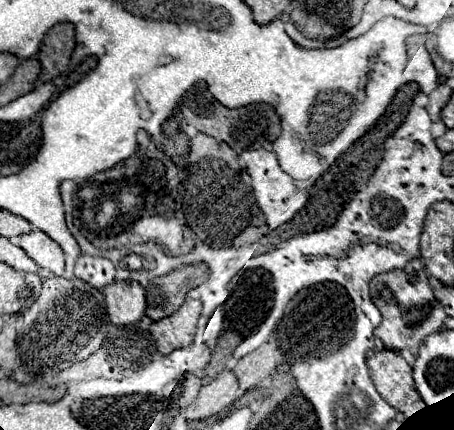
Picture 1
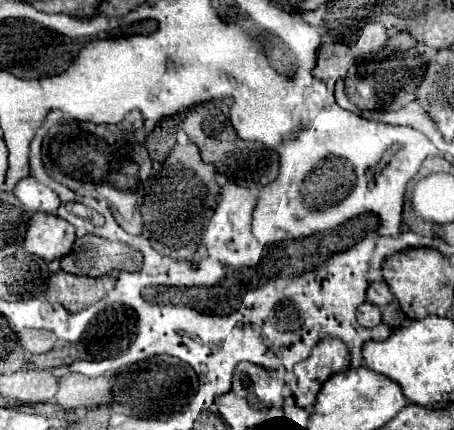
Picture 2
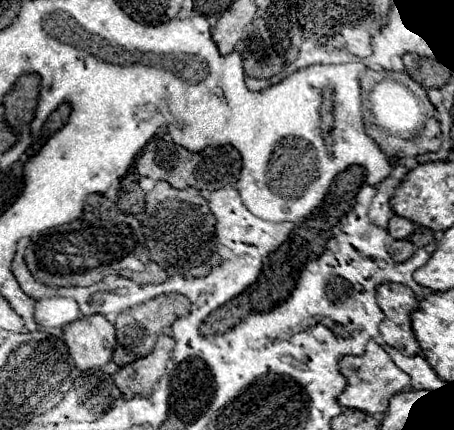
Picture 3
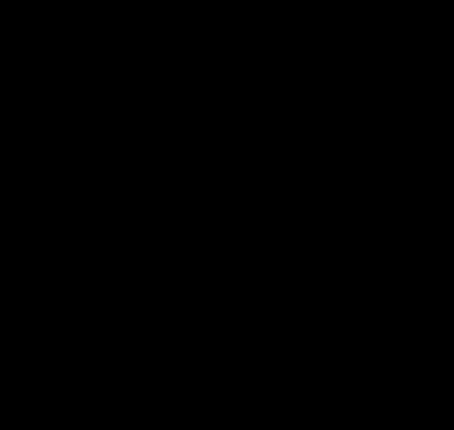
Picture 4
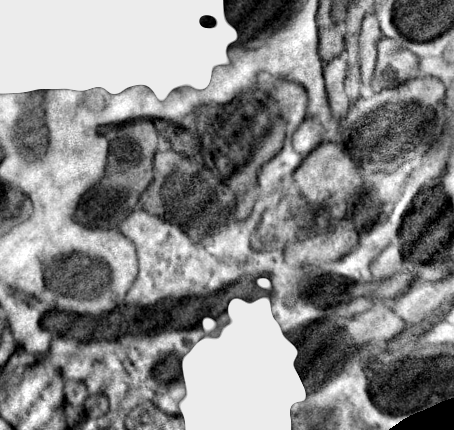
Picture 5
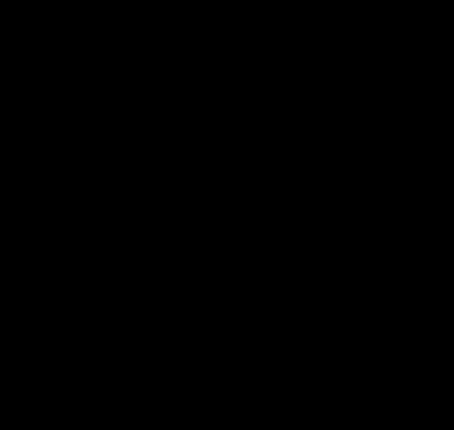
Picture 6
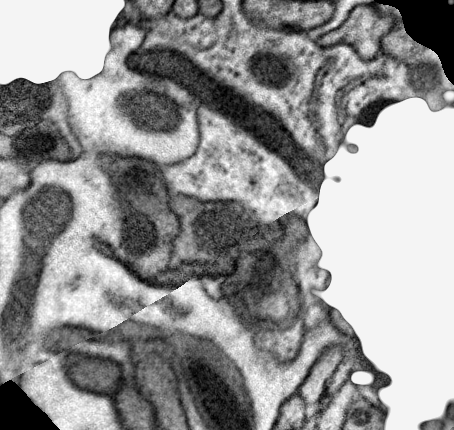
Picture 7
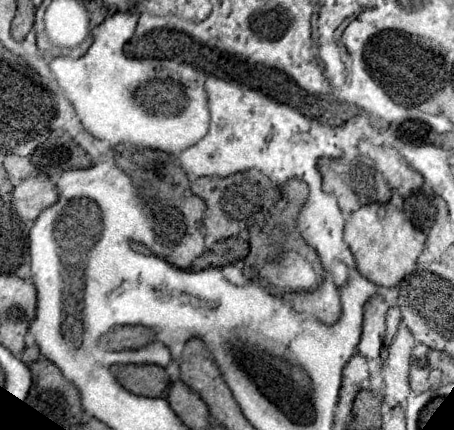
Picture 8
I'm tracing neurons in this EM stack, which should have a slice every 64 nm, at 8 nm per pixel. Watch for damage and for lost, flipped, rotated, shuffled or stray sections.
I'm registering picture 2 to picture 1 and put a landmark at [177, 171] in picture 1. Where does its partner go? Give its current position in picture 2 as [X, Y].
[149, 161]

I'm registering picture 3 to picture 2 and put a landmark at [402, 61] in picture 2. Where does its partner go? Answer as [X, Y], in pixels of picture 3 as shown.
[276, 7]

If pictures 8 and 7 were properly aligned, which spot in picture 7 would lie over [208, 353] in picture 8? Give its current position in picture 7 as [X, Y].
[168, 357]

